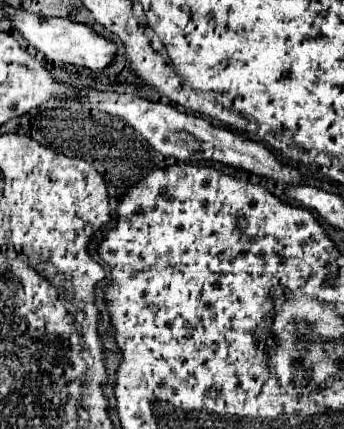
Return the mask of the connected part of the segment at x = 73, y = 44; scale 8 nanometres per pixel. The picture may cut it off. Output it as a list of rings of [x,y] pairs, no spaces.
[[[5,6],[5,12],[11,24],[23,34],[23,38],[55,64],[77,64],[89,70],[103,70],[115,62],[117,46],[111,40],[93,32],[85,24],[73,22],[69,18],[45,18],[39,14],[31,14],[27,10],[15,10],[11,6]]]

